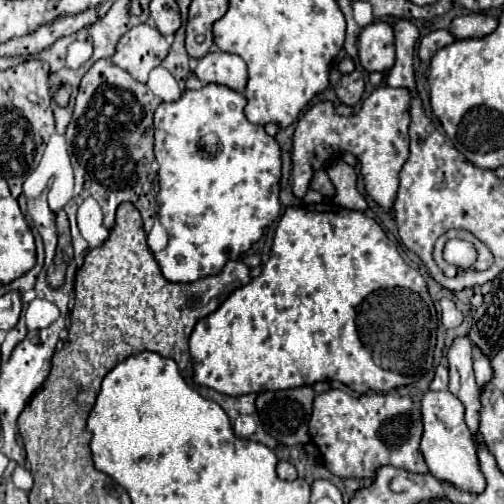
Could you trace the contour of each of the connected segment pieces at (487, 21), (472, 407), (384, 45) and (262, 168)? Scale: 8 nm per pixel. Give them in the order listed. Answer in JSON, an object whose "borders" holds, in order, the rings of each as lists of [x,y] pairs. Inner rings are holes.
{"borders":[[[[470,13],[456,17],[450,25],[450,33],[456,39],[470,39],[470,37],[488,37],[498,27],[498,19],[484,15],[484,13]]],[[[456,337],[448,349],[448,371],[450,371],[450,381],[448,389],[464,403],[466,407],[466,423],[472,433],[476,433],[478,427],[478,385],[474,381],[472,373],[472,343],[468,337]]],[[[374,21],[358,35],[358,55],[366,71],[388,73],[394,63],[394,35],[390,23]]],[[[204,85],[198,91],[184,91],[174,103],[160,103],[154,113],[154,155],[160,165],[158,219],[168,233],[168,247],[154,253],[154,259],[172,283],[192,283],[220,273],[230,259],[246,253],[280,215],[280,147],[262,125],[254,125],[244,117],[244,107],[246,97],[242,93],[226,85]],[[206,133],[216,133],[220,139],[218,151],[208,157],[198,149],[198,141]]]]}

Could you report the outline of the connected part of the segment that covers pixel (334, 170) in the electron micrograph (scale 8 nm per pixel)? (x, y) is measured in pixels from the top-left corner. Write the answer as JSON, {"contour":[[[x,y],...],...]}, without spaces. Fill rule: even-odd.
{"contour":[[[334,159],[334,163],[326,169],[330,181],[336,187],[336,195],[334,195],[334,203],[346,209],[358,209],[364,211],[366,209],[366,201],[364,197],[356,191],[356,171],[346,165],[342,159]]]}

